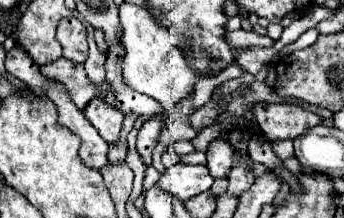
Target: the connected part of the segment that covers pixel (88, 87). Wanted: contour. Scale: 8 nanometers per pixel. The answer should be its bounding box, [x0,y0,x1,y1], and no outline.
[43,58,111,110]

